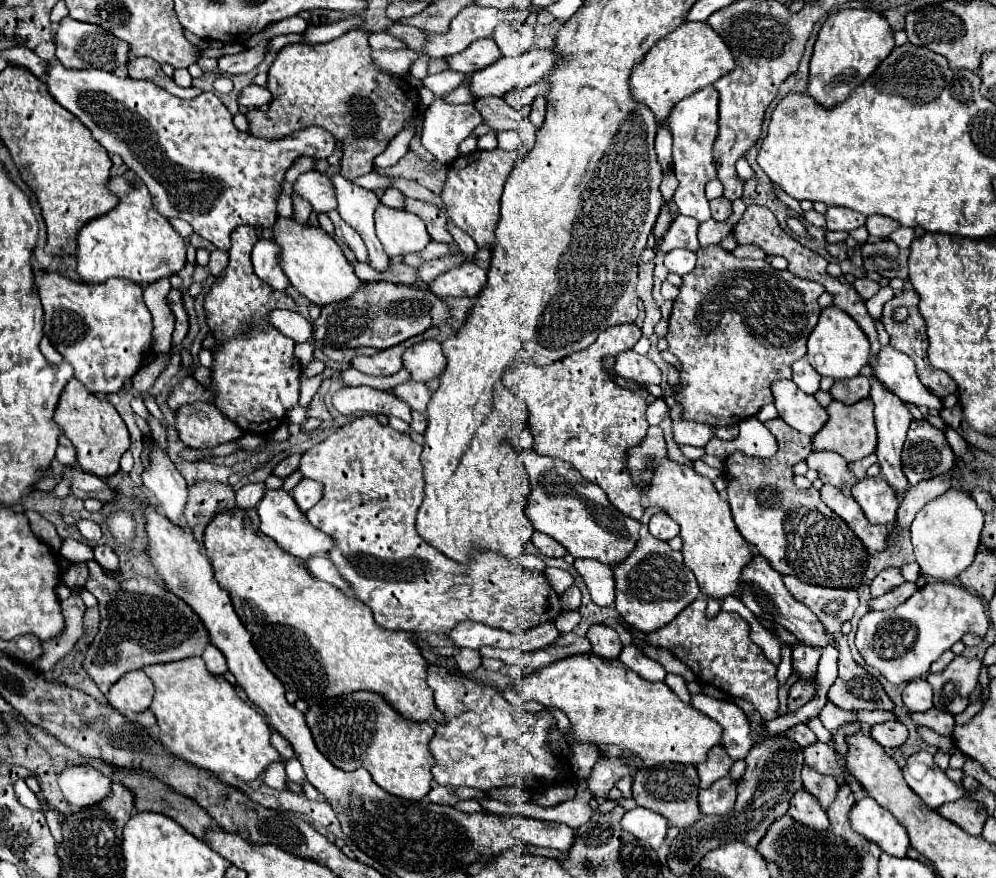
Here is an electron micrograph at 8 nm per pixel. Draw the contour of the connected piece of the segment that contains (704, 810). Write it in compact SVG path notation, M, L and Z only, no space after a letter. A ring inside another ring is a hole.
M725 776L713 782L709 788L701 790L701 814L729 814L737 800L737 784L739 780L731 780L731 776Z

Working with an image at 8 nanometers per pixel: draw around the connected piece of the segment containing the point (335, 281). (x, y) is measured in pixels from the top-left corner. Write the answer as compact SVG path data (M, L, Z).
M279 218L273 226L275 242L281 246L281 268L291 280L291 284L313 304L327 306L333 302L349 300L359 288L363 288L363 282L355 276L351 264L347 262L343 250L339 244L321 228L311 226L297 226L289 218Z

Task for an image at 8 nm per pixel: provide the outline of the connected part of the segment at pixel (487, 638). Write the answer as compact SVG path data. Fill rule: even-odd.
M459 622L449 632L449 638L459 648L479 650L481 646L493 646L493 628L477 622Z

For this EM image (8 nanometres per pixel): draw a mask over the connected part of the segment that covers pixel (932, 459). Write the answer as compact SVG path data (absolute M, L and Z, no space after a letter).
M913 420L903 444L903 474L915 486L923 480L947 474L955 464L955 454L943 432L927 420Z

